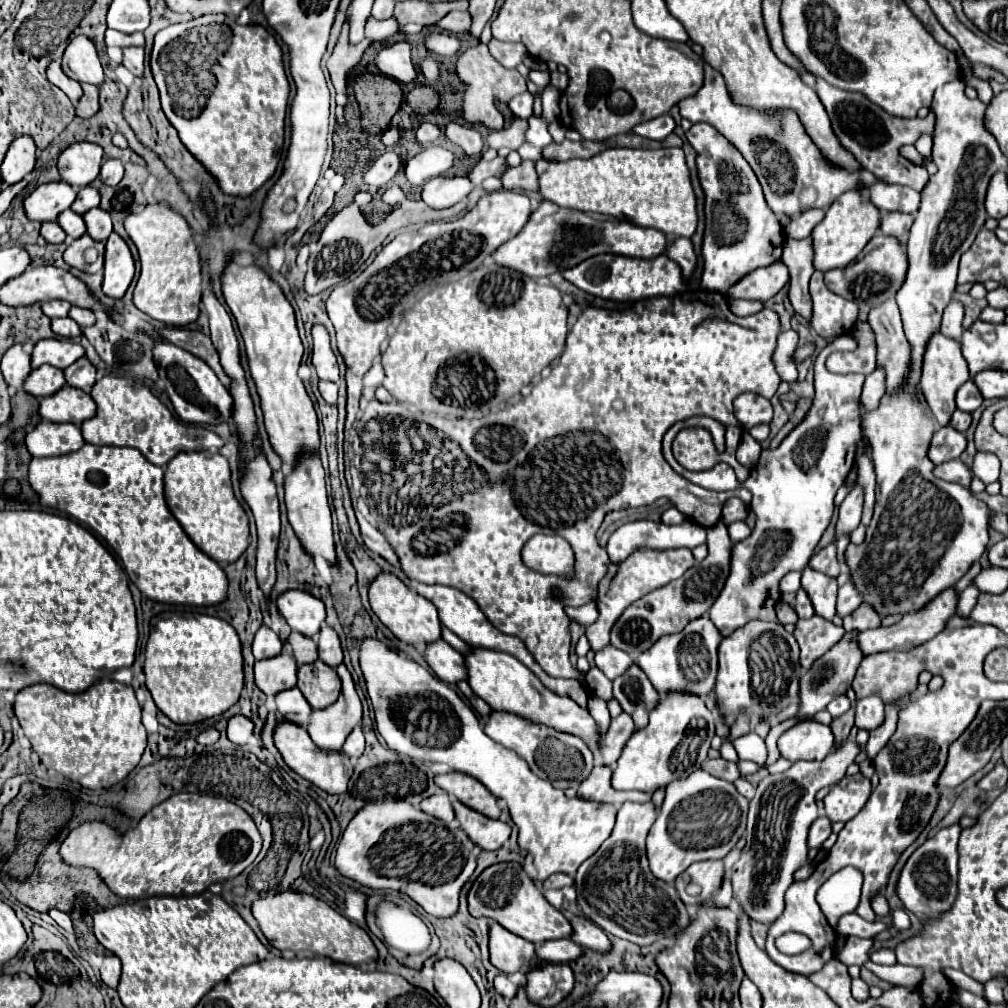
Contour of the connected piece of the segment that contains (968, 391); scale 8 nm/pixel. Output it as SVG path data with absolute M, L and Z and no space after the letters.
M967 380L967 382L957 390L955 402L957 402L957 408L959 408L959 410L963 410L963 412L973 412L973 410L977 410L977 408L981 406L983 396L979 394L977 386L975 386L971 380Z

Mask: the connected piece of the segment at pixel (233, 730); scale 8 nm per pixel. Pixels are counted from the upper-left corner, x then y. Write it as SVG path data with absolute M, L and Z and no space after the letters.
M233 716L227 724L227 738L233 742L233 744L247 744L249 738L253 736L253 722L245 716Z

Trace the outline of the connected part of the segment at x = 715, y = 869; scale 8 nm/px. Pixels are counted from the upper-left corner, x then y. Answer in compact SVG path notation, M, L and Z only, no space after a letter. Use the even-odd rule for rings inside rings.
M705 860L705 862L695 862L693 866L689 866L677 880L675 880L675 888L679 898L687 904L687 906L697 906L703 904L707 900L711 900L713 892L721 886L723 880L723 870L725 864L723 860ZM687 884L697 884L701 888L701 894L697 896L689 896L685 892Z

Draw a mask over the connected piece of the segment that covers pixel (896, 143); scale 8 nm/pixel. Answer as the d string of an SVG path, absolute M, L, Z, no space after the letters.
M817 78L815 92L831 118L831 124L833 124L833 130L835 130L839 142L863 164L864 169L885 183L908 185L918 192L923 190L930 177L927 170L923 166L915 166L913 162L903 158L899 154L899 148L903 144L913 144L921 132L931 134L931 130L933 130L932 110L927 118L913 118L913 120L895 118L895 116L879 110L879 106L867 102L861 94L851 94L851 92L833 88L827 82L823 82L823 78Z

